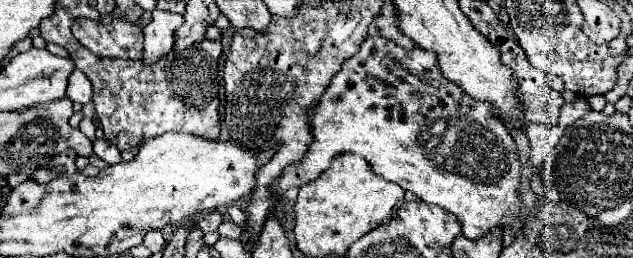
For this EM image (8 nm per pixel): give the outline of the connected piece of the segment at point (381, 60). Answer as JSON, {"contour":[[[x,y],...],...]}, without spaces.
{"contour":[[[368,36],[364,40],[364,44],[360,46],[360,52],[356,56],[352,56],[350,60],[344,62],[342,70],[332,78],[330,86],[326,88],[324,96],[320,98],[318,106],[314,108],[314,114],[312,114],[312,134],[314,134],[314,142],[310,144],[306,156],[302,158],[302,164],[294,164],[290,168],[284,170],[282,178],[274,184],[276,192],[284,194],[286,190],[290,188],[300,188],[302,184],[306,184],[308,180],[314,180],[320,176],[320,172],[324,172],[328,166],[330,166],[330,160],[338,154],[344,154],[344,152],[354,152],[354,154],[360,154],[364,156],[372,170],[390,180],[390,182],[396,182],[400,184],[404,190],[410,190],[414,192],[420,200],[424,202],[432,202],[452,214],[458,216],[458,220],[462,222],[462,234],[468,238],[468,240],[480,240],[484,238],[492,228],[508,228],[514,232],[514,236],[520,236],[522,232],[522,226],[524,226],[524,216],[522,216],[522,200],[520,200],[520,168],[522,168],[522,162],[520,162],[520,152],[516,148],[516,140],[512,138],[510,134],[510,128],[506,124],[500,122],[498,116],[492,114],[492,104],[488,102],[480,102],[480,100],[472,100],[472,96],[464,96],[464,92],[460,92],[460,86],[458,84],[452,84],[450,80],[444,80],[442,72],[440,72],[440,66],[436,64],[436,54],[434,52],[424,52],[424,48],[412,48],[412,50],[404,50],[402,46],[398,46],[396,42],[388,40],[388,38],[382,38],[382,36]]]}

